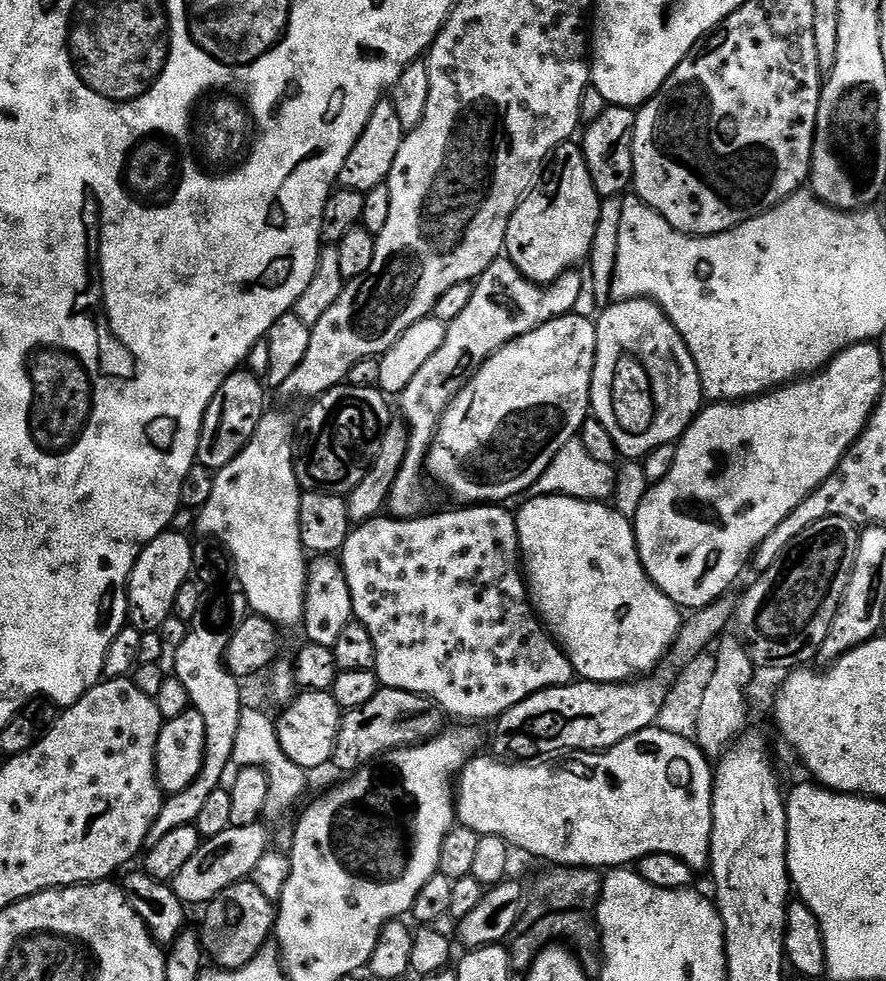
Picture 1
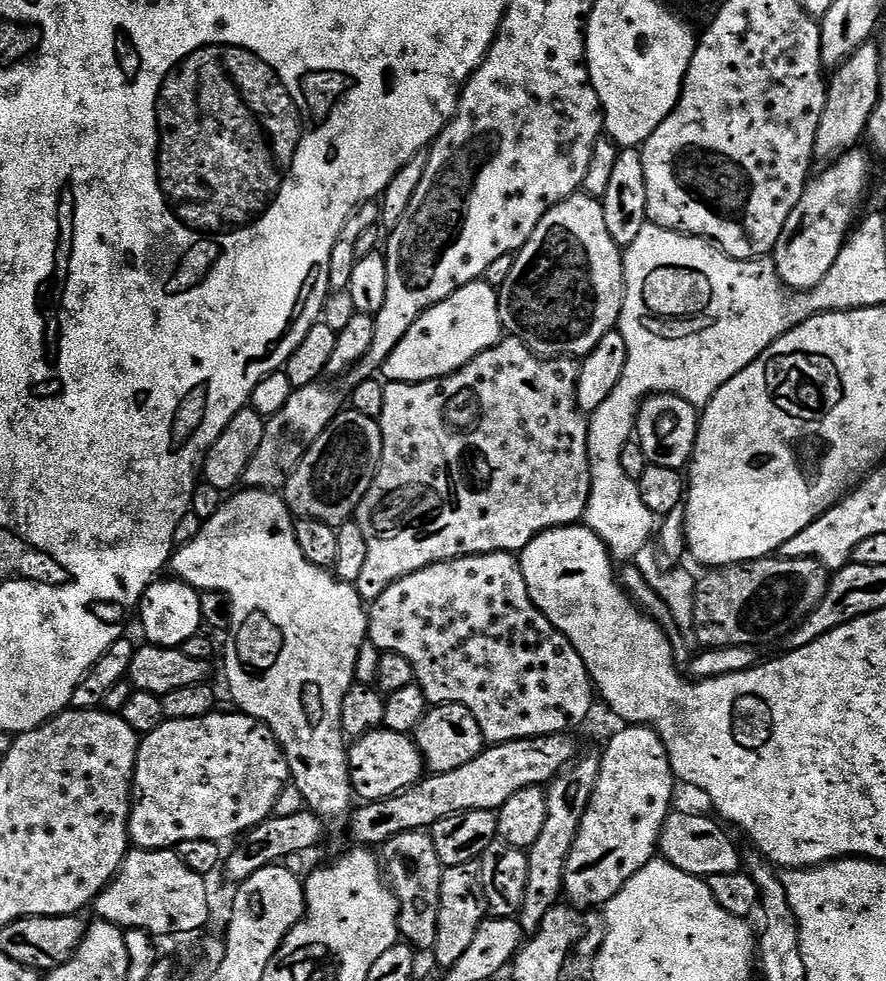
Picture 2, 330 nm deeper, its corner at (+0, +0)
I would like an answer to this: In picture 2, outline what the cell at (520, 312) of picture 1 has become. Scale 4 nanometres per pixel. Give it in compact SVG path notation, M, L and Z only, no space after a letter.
M502 338L490 350L486 350L482 354L478 354L466 366L462 366L456 372L452 372L449 376L443 376L437 380L427 380L426 382L418 382L417 384L394 384L391 382L384 384L384 397L382 398L382 414L378 417L380 421L380 429L382 430L382 458L380 465L376 471L374 482L370 486L370 490L362 498L359 508L354 513L356 523L362 526L362 534L366 537L366 562L362 566L362 574L358 574L355 582L355 589L359 592L360 597L366 602L374 601L378 598L378 594L382 594L382 590L386 590L386 586L390 586L394 582L398 582L398 578L406 578L406 574L414 574L418 570L422 570L431 564L438 562L446 562L447 560L457 560L463 556L481 556L482 554L490 554L491 552L510 552L519 554L521 550L528 545L539 532L545 532L551 528L561 528L567 524L578 524L583 521L584 511L588 505L590 498L590 454L588 453L588 416L581 412L576 404L576 387L578 386L578 378L580 377L580 364L572 358L545 358L537 356L535 352L531 352L521 340L515 338Z

